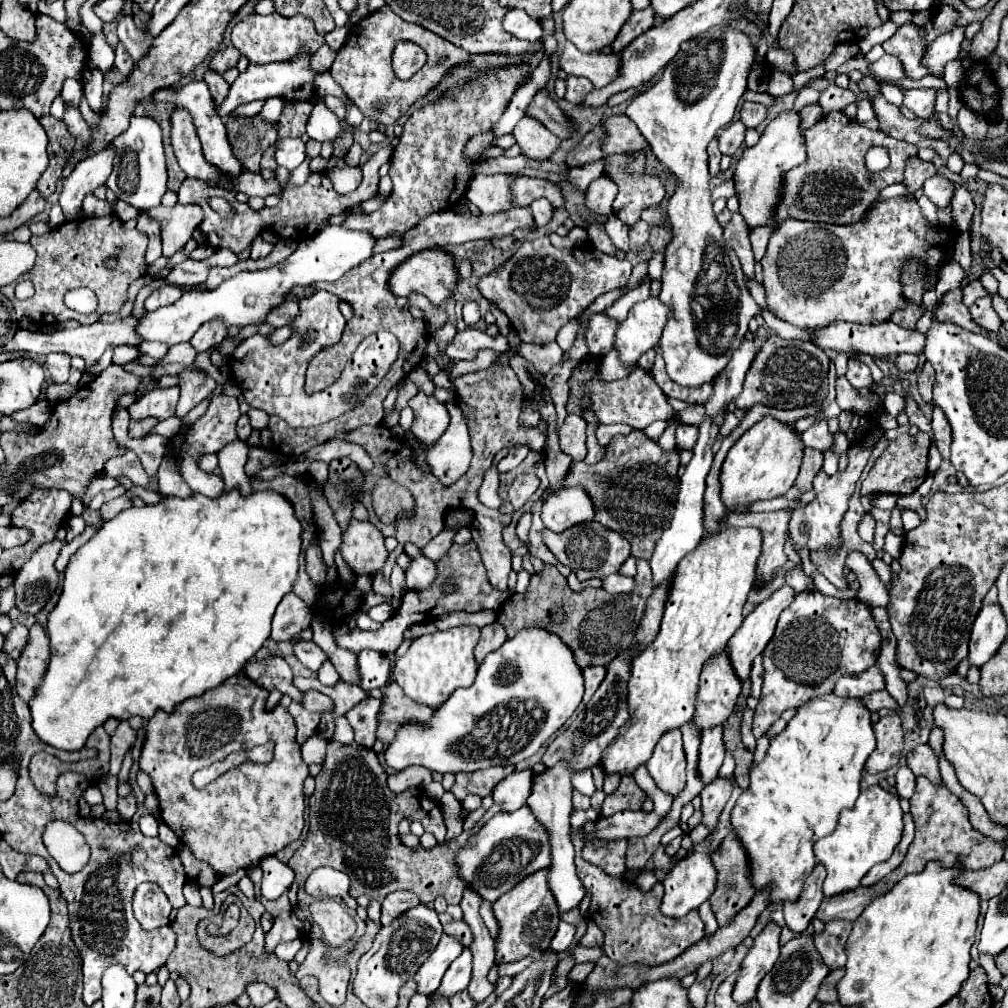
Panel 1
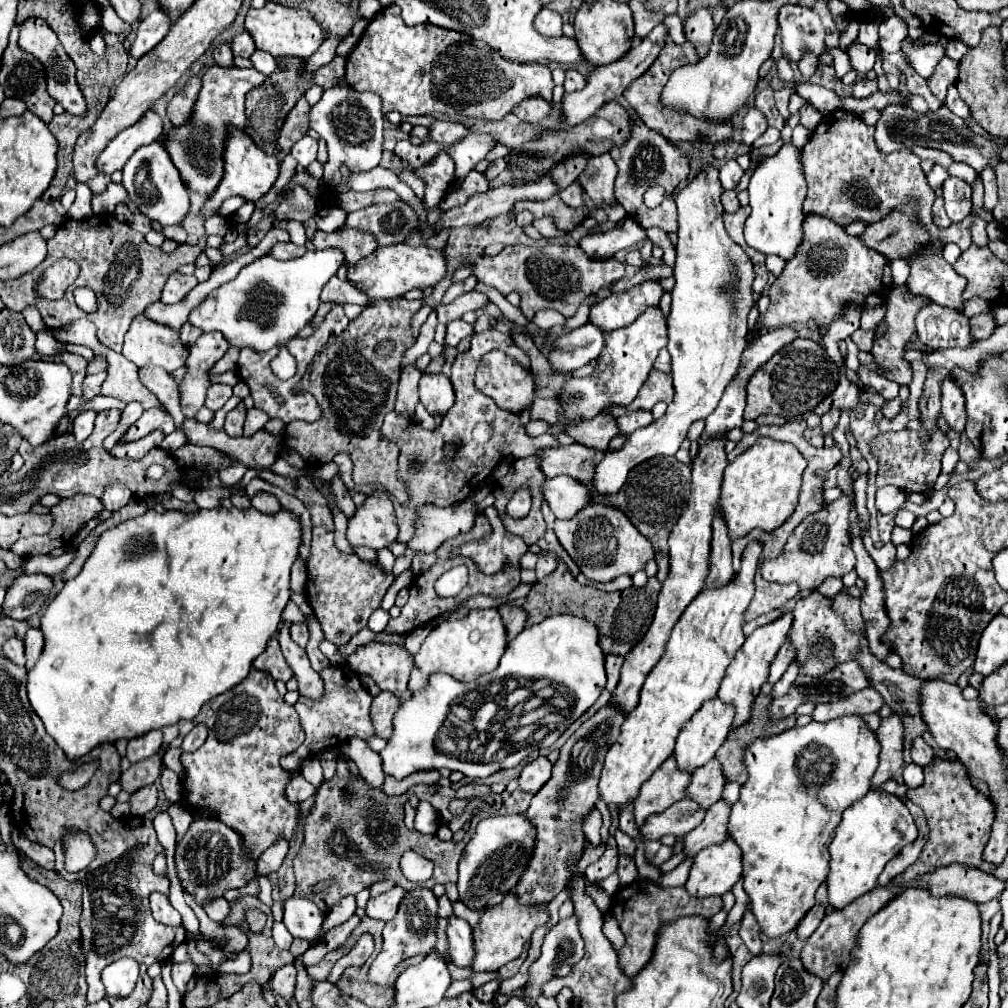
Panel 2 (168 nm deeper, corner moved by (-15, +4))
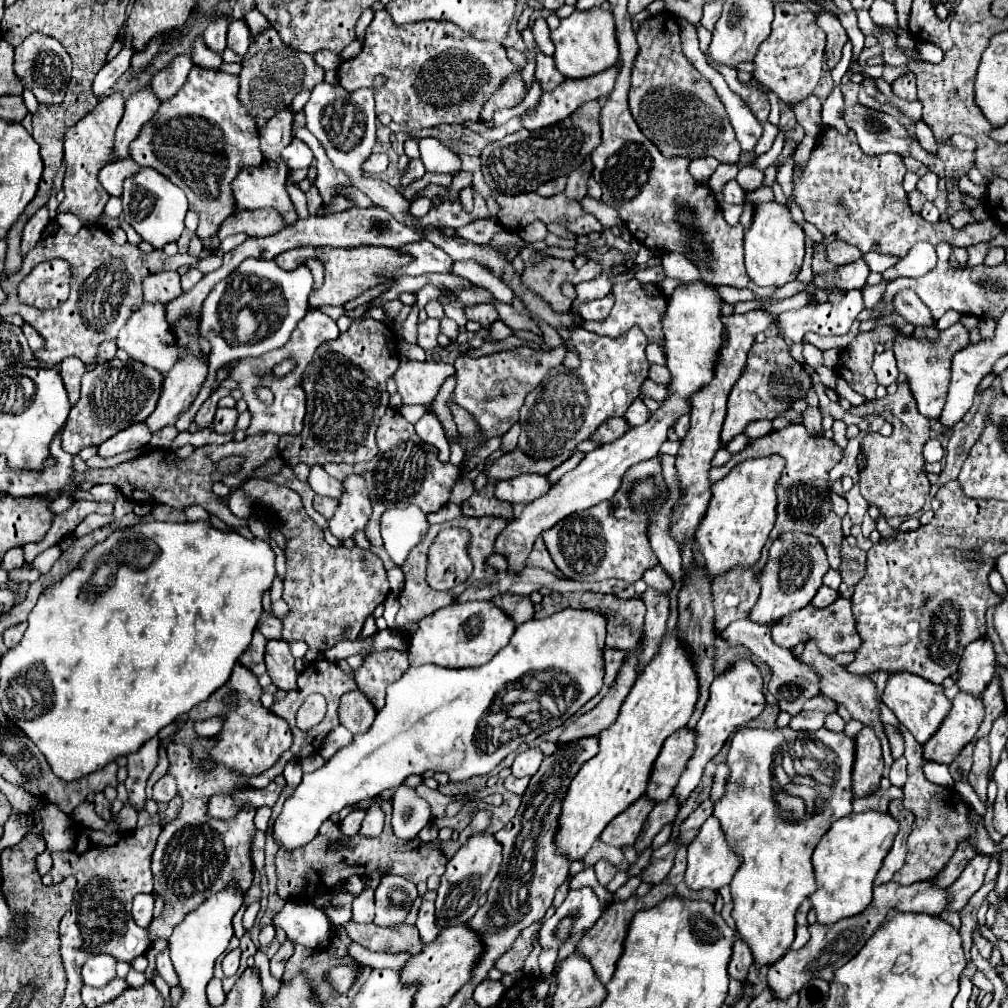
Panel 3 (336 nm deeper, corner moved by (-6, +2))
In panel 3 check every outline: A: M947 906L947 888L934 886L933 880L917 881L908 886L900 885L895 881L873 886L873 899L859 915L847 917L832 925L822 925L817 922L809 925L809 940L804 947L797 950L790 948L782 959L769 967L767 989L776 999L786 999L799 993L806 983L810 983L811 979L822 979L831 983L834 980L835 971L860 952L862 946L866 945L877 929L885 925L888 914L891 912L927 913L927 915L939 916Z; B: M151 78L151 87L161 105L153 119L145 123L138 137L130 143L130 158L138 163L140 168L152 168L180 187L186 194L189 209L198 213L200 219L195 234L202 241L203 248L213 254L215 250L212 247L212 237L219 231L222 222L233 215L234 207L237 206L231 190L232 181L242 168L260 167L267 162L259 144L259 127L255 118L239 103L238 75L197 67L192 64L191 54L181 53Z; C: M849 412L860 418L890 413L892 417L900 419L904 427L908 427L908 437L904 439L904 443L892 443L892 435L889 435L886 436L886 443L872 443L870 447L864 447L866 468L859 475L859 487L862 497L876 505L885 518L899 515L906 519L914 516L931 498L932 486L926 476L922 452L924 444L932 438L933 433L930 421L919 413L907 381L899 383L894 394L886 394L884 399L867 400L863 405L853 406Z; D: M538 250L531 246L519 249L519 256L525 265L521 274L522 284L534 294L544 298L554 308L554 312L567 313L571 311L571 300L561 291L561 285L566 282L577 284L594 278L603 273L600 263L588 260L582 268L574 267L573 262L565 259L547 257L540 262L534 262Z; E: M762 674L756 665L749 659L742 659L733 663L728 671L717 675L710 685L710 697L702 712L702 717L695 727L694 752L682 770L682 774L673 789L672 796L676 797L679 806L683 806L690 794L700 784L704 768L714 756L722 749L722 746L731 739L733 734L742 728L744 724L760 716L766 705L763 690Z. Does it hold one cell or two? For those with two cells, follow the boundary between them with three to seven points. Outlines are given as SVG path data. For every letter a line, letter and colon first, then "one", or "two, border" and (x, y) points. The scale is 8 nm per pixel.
A: one
B: two, border (194, 65), (177, 91), (171, 97), (161, 102)
C: one
D: one
E: one

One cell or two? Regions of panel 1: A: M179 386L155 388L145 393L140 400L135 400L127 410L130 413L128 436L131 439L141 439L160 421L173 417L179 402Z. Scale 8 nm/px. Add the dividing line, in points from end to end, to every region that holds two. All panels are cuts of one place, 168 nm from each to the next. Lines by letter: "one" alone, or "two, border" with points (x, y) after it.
A: two, border (131, 420), (139, 420), (151, 416), (158, 421)

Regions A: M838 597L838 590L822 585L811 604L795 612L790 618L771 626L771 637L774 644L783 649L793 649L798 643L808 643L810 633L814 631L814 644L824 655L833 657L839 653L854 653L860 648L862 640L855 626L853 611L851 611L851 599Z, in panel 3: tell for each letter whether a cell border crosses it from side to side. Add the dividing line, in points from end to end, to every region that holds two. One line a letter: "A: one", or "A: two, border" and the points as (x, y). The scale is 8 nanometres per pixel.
A: two, border (835, 599), (827, 607), (820, 608), (811, 605)

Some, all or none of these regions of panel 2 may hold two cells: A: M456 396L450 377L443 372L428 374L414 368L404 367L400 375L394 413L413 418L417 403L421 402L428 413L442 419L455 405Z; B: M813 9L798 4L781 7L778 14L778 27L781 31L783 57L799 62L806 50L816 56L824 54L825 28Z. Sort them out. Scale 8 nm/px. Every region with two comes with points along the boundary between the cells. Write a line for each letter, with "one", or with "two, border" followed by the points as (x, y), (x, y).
A: two, border (422, 372), (417, 383), (420, 401)
B: one

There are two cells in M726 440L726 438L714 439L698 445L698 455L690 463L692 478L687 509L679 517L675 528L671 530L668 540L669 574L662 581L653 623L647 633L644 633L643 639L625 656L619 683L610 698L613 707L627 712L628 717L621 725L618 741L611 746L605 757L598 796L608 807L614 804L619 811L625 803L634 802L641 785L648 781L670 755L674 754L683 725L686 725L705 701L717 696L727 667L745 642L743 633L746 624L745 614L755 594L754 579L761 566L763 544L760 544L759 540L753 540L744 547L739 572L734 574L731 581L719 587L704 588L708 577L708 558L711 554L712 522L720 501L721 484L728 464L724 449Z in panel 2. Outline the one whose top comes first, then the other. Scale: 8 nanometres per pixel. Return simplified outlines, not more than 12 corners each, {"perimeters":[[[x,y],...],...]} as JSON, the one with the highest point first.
{"perimeters":[[[726,438],[700,443],[669,574],[613,691],[630,713],[683,610],[704,589]],[[761,566],[702,589],[672,629],[605,757],[620,811],[717,696],[745,642]]]}

